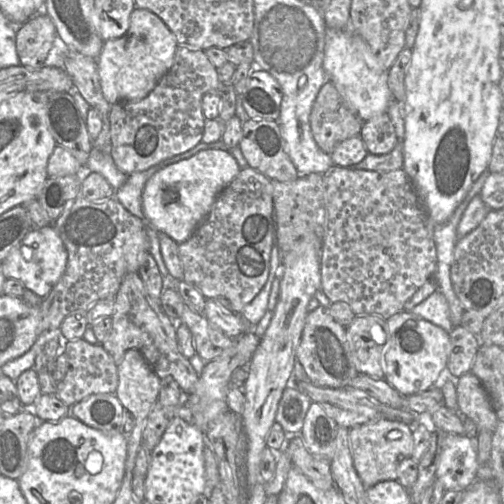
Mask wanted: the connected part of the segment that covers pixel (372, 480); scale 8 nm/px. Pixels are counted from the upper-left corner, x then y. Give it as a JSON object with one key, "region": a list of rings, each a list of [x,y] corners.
{"region":[[[380,419],[349,429],[349,445],[354,468],[365,488],[382,481],[397,480],[397,467],[413,451],[413,426],[404,423]]]}

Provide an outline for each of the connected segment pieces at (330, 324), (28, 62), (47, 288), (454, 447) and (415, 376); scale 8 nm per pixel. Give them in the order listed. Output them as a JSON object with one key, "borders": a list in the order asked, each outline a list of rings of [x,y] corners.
{"borders":[[[[319,305],[308,313],[296,352],[296,359],[303,366],[308,380],[320,387],[347,388],[359,373],[346,355],[345,343],[346,327],[332,318],[328,307]]],[[[44,12],[37,13],[16,27],[16,50],[20,65],[39,68],[44,65],[57,36],[51,18]]],[[[53,225],[33,228],[2,261],[2,271],[7,279],[17,279],[39,297],[47,296],[63,276],[68,253]]],[[[446,434],[436,479],[445,491],[466,491],[477,480],[477,441],[467,435]]],[[[406,311],[388,318],[386,323],[388,337],[381,357],[384,379],[404,397],[428,391],[447,367],[449,333]]]]}

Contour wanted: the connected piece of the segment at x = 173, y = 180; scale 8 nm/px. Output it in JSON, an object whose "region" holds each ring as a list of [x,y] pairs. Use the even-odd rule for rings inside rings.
{"region":[[[213,149],[202,150],[188,159],[168,165],[156,172],[143,189],[144,215],[157,231],[164,232],[177,244],[182,244],[206,219],[219,194],[240,170],[229,151]]]}

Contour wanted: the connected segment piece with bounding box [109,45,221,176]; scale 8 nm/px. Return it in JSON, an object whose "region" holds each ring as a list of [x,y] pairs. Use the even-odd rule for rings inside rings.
{"region":[[[178,45],[171,68],[145,98],[111,107],[109,122],[115,137],[111,156],[118,170],[127,176],[142,172],[201,143],[206,121],[202,98],[220,83],[217,69],[204,51]]]}

